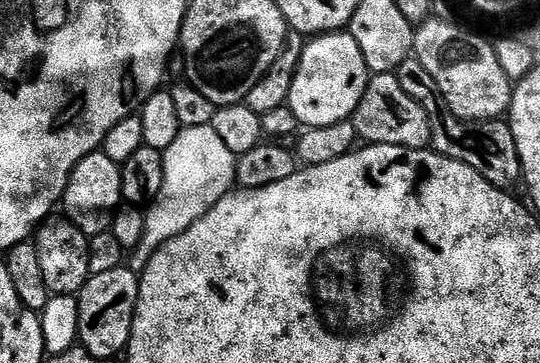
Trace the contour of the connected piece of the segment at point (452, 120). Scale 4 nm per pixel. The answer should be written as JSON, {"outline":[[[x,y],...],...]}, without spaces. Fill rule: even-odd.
{"outline":[[[416,58],[405,60],[395,75],[403,86],[404,92],[410,98],[415,98],[415,102],[419,102],[419,106],[423,106],[423,110],[427,114],[433,135],[432,151],[438,152],[440,156],[445,156],[449,160],[458,160],[471,166],[471,170],[475,170],[475,174],[483,177],[483,179],[489,176],[489,179],[486,180],[487,183],[490,180],[501,180],[501,164],[497,164],[497,160],[493,160],[493,164],[489,164],[489,152],[493,152],[493,148],[489,148],[489,144],[486,143],[489,136],[485,134],[476,136],[469,129],[472,127],[466,126],[457,117],[451,115],[448,108],[445,107],[445,101],[442,100],[431,74],[427,74],[427,70],[423,70],[423,66]]]}

